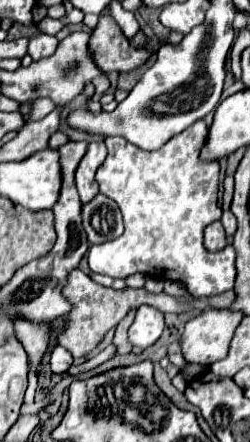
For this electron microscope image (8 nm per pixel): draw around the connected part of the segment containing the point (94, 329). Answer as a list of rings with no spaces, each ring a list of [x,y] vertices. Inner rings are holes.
[[[81,269],[71,271],[67,287],[65,287],[65,297],[71,301],[73,311],[69,313],[69,319],[65,321],[65,327],[59,331],[57,335],[57,343],[61,347],[65,347],[73,357],[87,357],[89,351],[93,351],[97,347],[97,343],[103,339],[103,335],[115,327],[131,309],[137,309],[141,305],[151,305],[155,309],[159,309],[161,313],[185,313],[191,309],[227,309],[233,301],[233,291],[227,291],[225,295],[217,295],[217,297],[199,297],[189,301],[187,297],[171,297],[167,293],[147,293],[145,289],[125,289],[125,291],[115,291],[115,289],[107,289],[103,285],[97,285],[93,279],[89,279]]]

